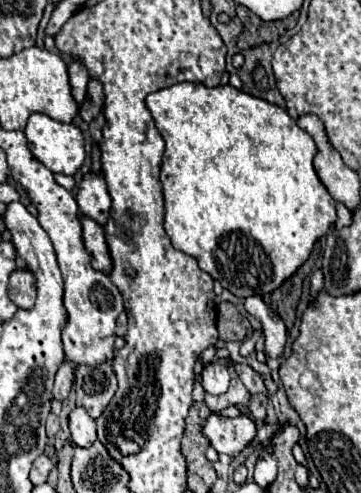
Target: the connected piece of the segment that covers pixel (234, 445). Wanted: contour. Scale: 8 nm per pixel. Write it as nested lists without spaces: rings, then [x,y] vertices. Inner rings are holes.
[[[211,412],[203,420],[201,434],[211,442],[211,446],[219,454],[235,456],[239,454],[247,444],[253,442],[257,428],[249,416],[239,416],[239,418],[225,418],[217,412]]]

